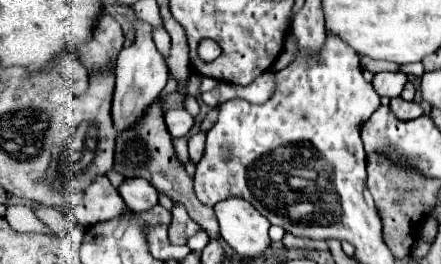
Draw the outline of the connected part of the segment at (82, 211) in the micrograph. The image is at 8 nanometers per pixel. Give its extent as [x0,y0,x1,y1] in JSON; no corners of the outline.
[72,175,128,227]

